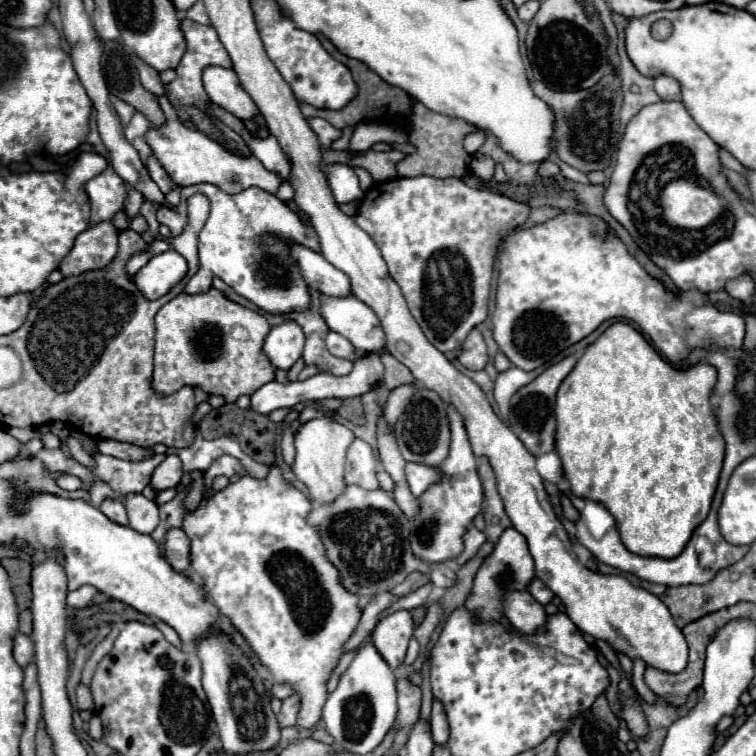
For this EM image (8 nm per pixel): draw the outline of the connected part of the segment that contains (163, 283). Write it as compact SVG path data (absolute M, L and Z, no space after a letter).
M175 250L153 256L135 276L133 282L147 300L167 294L187 274L187 262Z

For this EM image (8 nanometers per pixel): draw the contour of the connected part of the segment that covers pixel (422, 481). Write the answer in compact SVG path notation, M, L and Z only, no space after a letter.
M409 462L405 466L405 474L407 474L407 482L409 482L409 488L415 496L421 496L427 486L435 484L439 478L441 478L441 472L439 468L431 468L431 466L423 466L423 464L415 464L415 462Z

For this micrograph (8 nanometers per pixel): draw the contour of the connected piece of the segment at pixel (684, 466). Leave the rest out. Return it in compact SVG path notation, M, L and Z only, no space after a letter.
M615 322L585 350L559 386L555 446L571 492L605 504L617 522L621 542L633 554L675 558L709 514L725 458L725 440L711 406L715 382L715 366L697 362L687 370L675 370L639 330L627 322Z

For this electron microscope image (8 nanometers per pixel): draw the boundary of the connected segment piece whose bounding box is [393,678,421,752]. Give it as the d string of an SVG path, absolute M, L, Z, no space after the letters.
M407 678L397 680L397 696L399 696L399 714L395 726L399 728L395 734L395 746L393 752L397 752L401 746L405 746L407 734L415 720L419 718L419 706L421 706L421 688L413 686Z

